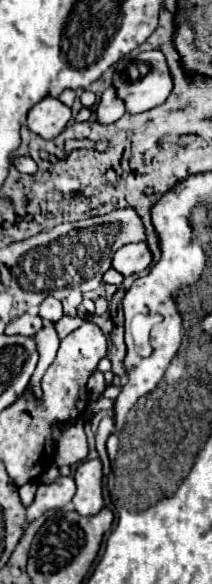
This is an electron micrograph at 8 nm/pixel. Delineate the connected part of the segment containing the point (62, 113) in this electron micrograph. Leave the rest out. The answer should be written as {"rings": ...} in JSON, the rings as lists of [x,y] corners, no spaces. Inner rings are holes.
{"rings":[[[47,96],[39,100],[27,114],[27,126],[41,138],[55,138],[71,120],[71,110],[59,98]]]}

